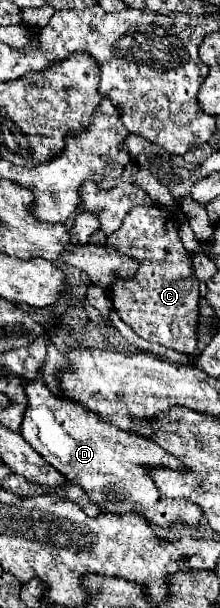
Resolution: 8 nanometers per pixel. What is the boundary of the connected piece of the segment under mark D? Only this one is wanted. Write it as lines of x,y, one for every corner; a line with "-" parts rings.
41,379
35,381
23,381
23,389
27,395
27,413
23,417
21,423
21,435
23,439
41,455
45,457
61,475
65,475
67,479
77,481
87,495
91,497
91,501
101,505
101,511
105,513
141,513
147,521
155,523
155,525
197,525
203,519
203,513
199,511
199,505
183,501
183,499
163,499
153,483
153,479
147,475
147,465
149,467
173,467
183,471
183,465
177,457
169,455
165,449
161,449
159,445
155,445
151,439
145,439
141,435
131,435
123,429
117,429
115,425
107,425
103,421
99,421
93,413
83,411
83,407
75,405
69,399
57,397

